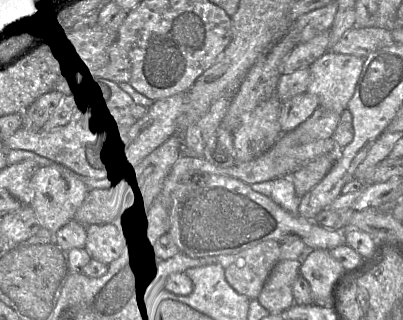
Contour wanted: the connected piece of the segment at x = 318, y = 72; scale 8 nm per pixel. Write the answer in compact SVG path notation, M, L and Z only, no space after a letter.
M327 51L308 67L310 81L307 92L319 99L319 106L323 106L341 115L346 110L354 94L364 61L364 58L358 56L336 54Z

